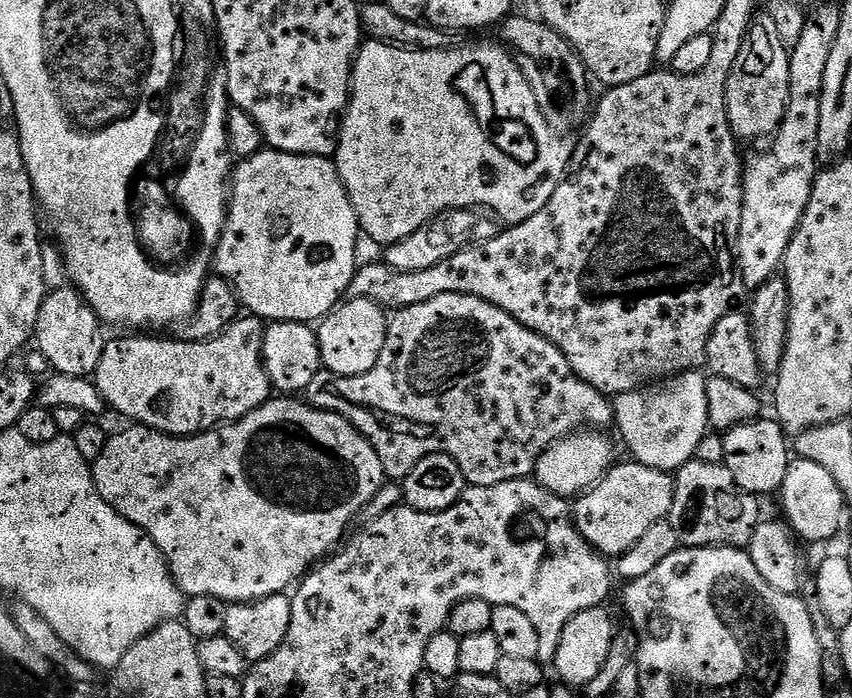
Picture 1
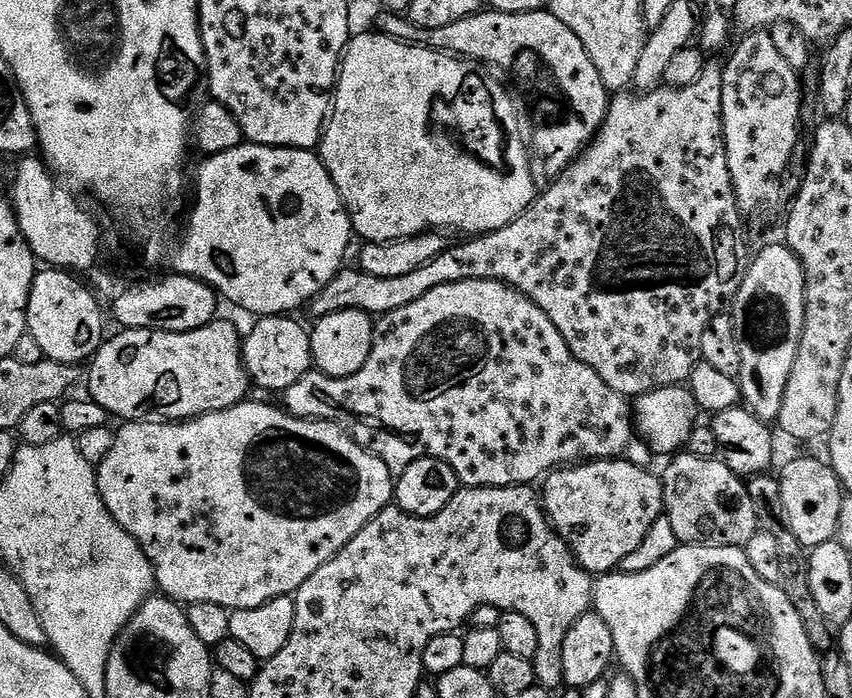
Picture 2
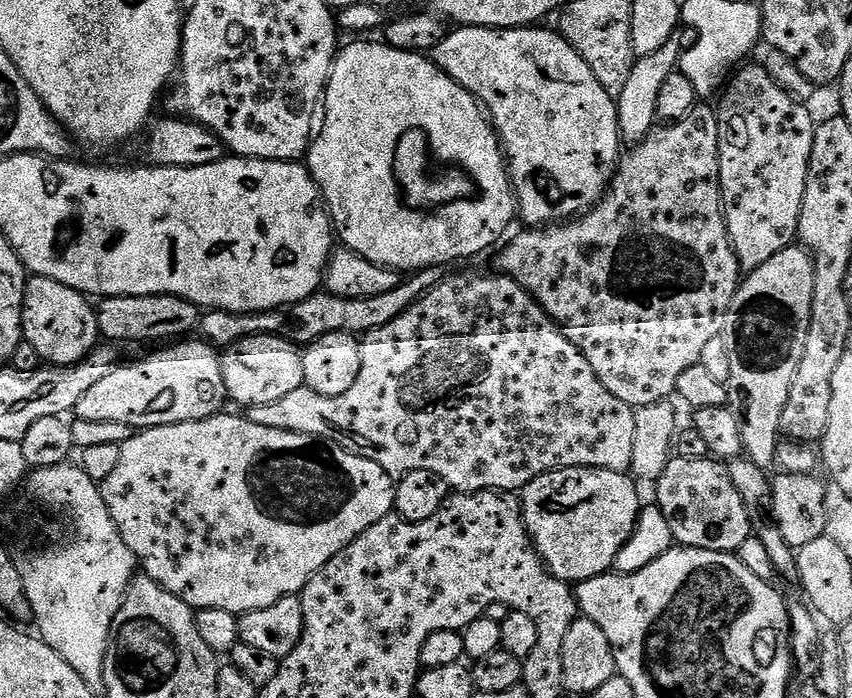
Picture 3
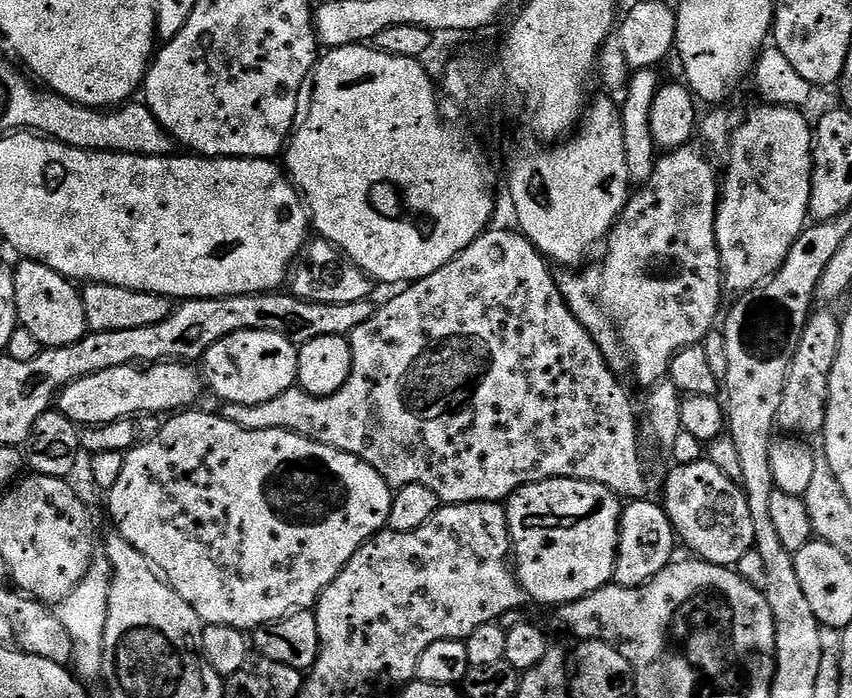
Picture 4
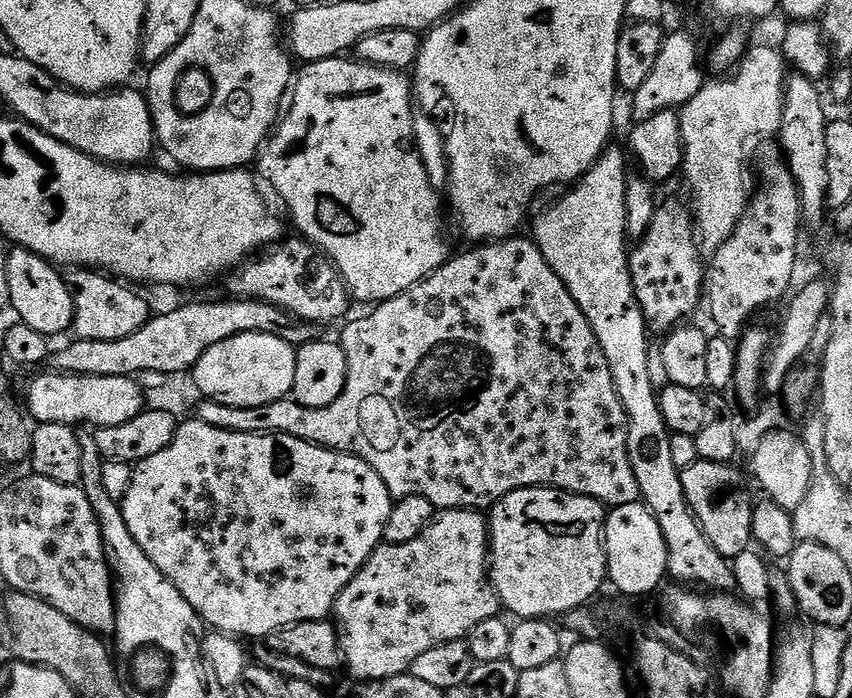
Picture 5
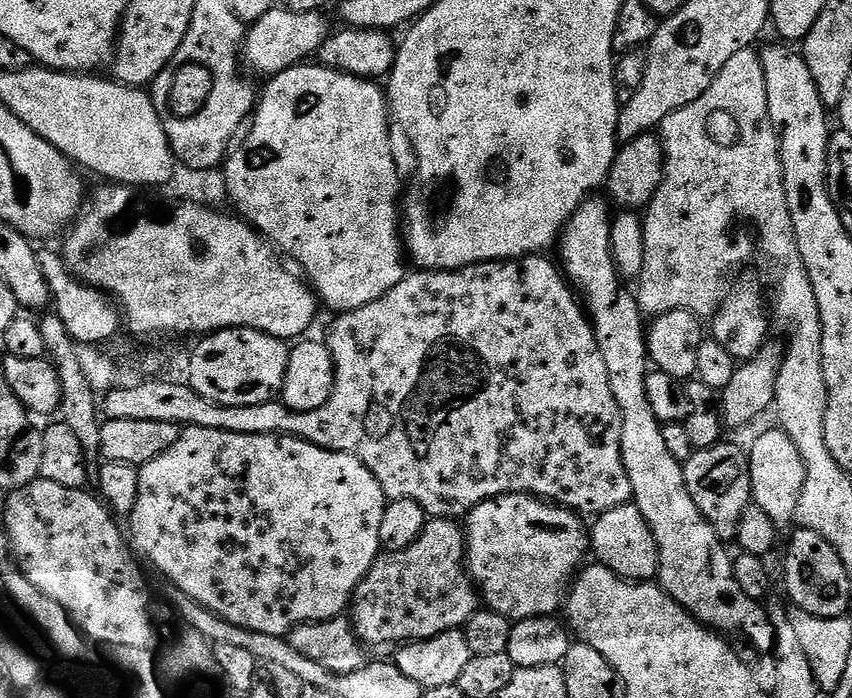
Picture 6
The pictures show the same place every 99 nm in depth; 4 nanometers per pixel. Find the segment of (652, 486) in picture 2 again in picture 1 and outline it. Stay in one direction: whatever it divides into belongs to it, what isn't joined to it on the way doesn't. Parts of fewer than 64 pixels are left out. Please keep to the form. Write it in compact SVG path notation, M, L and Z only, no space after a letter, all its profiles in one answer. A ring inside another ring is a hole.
M627 462L613 463L606 475L592 485L575 501L576 528L594 546L609 558L618 558L660 520L672 515L675 479L669 473L645 464ZM577 503L577 504L576 504Z

